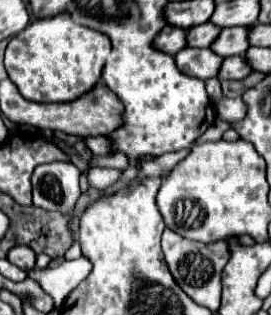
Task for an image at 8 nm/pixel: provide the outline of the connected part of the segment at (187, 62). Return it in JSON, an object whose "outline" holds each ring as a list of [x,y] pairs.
{"outline":[[[193,47],[181,49],[173,57],[175,57],[175,65],[181,73],[197,77],[197,79],[217,77],[217,71],[223,61],[223,57],[215,55],[211,49],[193,49]]]}

